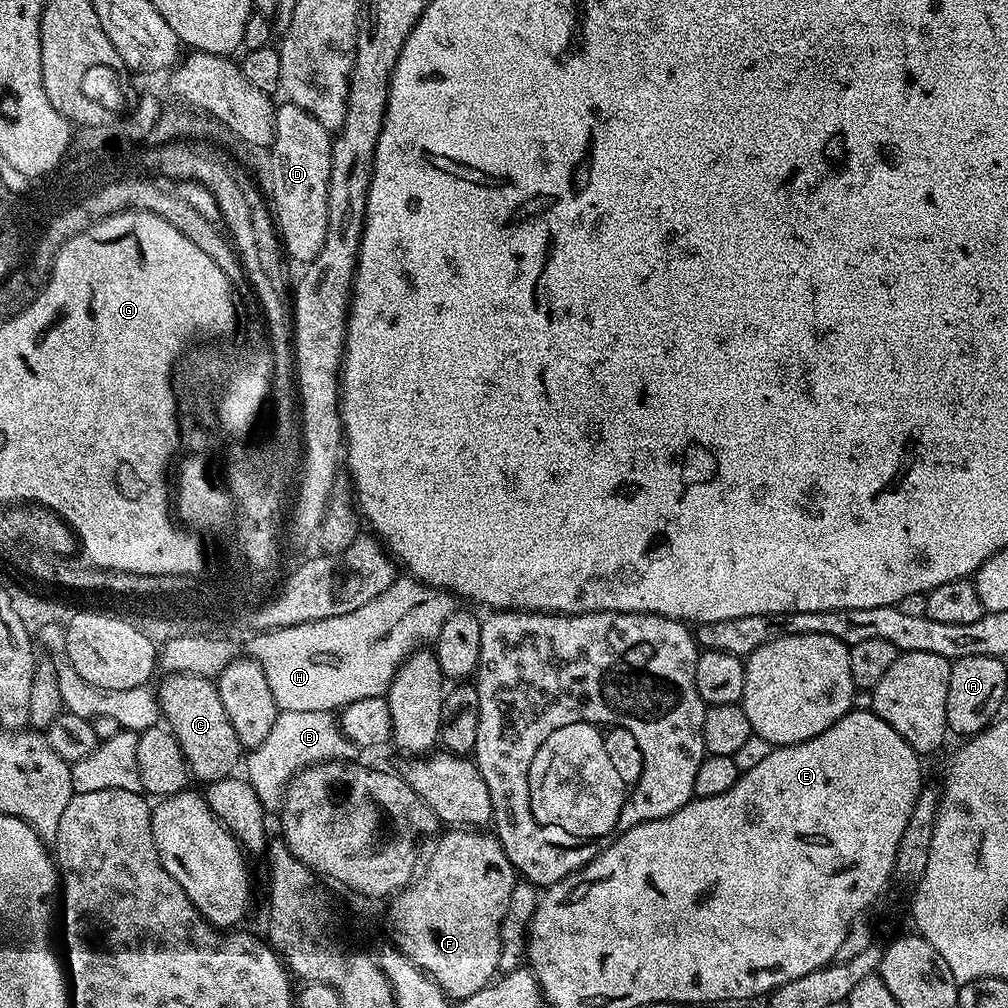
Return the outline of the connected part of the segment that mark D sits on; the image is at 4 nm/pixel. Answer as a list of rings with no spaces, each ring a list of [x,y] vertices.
[[[287,102],[281,103],[276,109],[274,130],[276,137],[270,145],[272,165],[268,168],[268,176],[272,179],[270,204],[274,209],[274,223],[283,251],[287,255],[289,252],[300,266],[307,266],[311,260],[318,258],[318,250],[322,250],[322,242],[326,242],[326,202],[330,190],[330,158],[334,136],[318,122],[318,118]]]

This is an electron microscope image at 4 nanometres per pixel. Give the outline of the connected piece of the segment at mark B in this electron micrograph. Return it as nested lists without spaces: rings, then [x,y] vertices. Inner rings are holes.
[[[279,711],[264,742],[251,749],[244,760],[244,776],[257,794],[265,811],[277,811],[283,804],[287,783],[298,772],[312,764],[328,760],[357,761],[362,750],[346,739],[337,717],[328,711]]]

